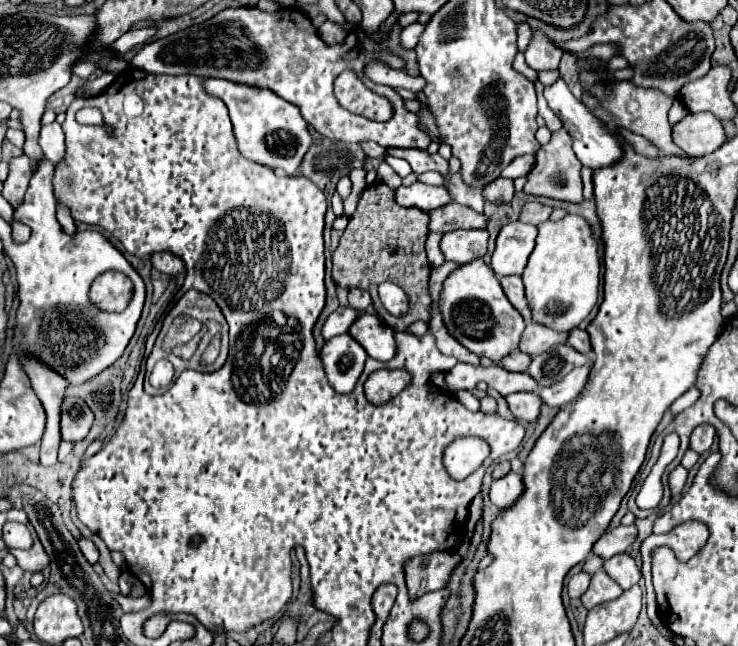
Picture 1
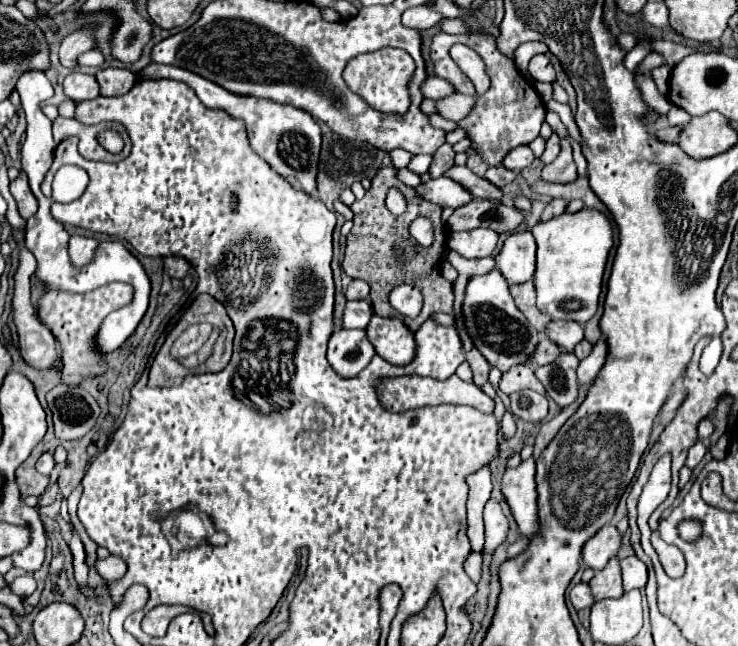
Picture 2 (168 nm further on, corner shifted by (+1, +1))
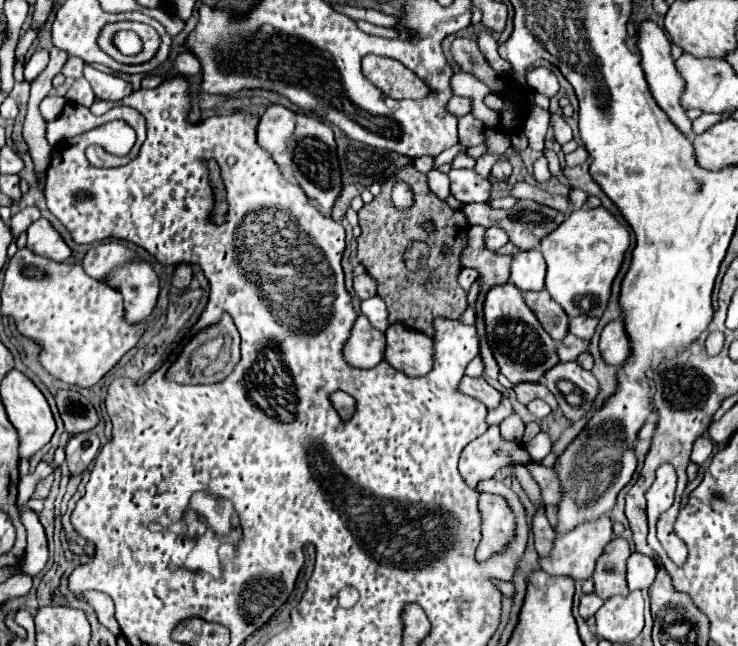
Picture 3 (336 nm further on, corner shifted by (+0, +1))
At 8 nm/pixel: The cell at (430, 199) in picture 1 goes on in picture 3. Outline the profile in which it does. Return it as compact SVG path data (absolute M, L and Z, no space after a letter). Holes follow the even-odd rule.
M450 170L450 190L462 204L488 202L492 184L488 178L480 176L476 170Z

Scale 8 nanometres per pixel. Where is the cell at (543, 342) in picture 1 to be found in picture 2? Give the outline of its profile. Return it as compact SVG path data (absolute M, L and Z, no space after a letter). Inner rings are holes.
M557 320L557 322L549 322L547 324L547 338L555 344L559 344L559 348L573 352L575 344L583 340L583 326L577 322L565 322L565 320Z

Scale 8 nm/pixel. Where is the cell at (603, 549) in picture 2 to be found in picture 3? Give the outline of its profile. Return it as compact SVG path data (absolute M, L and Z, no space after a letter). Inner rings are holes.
M606 514L592 520L592 522L584 522L584 524L576 526L572 532L566 532L566 534L556 538L550 558L540 558L542 570L552 574L552 576L568 576L574 582L588 580L594 572L596 560L600 558L600 554L602 554L602 550L604 550L604 546L608 544L610 538L612 538L612 522Z

